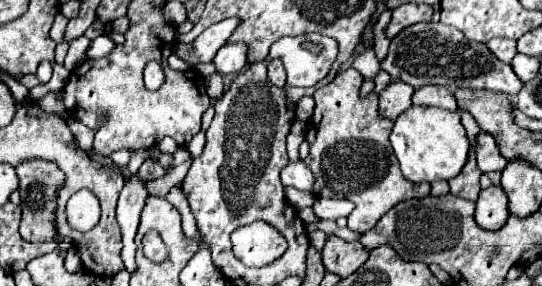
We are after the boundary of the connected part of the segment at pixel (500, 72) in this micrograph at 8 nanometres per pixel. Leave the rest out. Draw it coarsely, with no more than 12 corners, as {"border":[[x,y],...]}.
{"border":[[418,22],[380,62],[414,88],[518,94],[522,82],[486,44]]}

